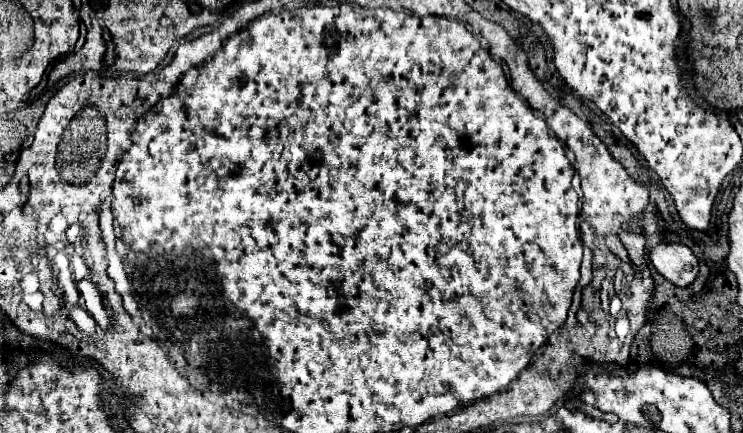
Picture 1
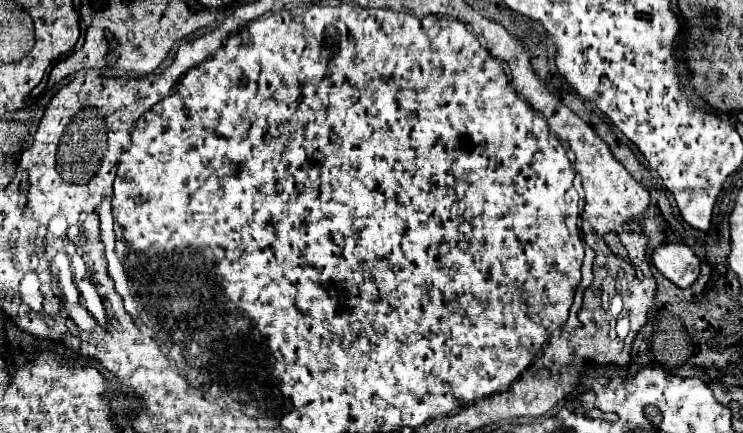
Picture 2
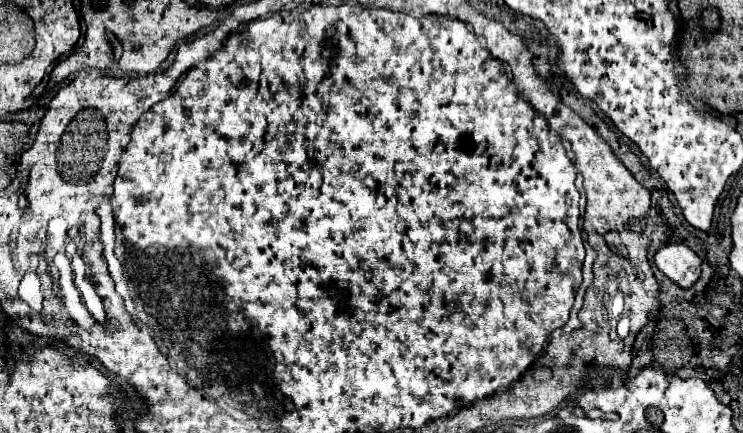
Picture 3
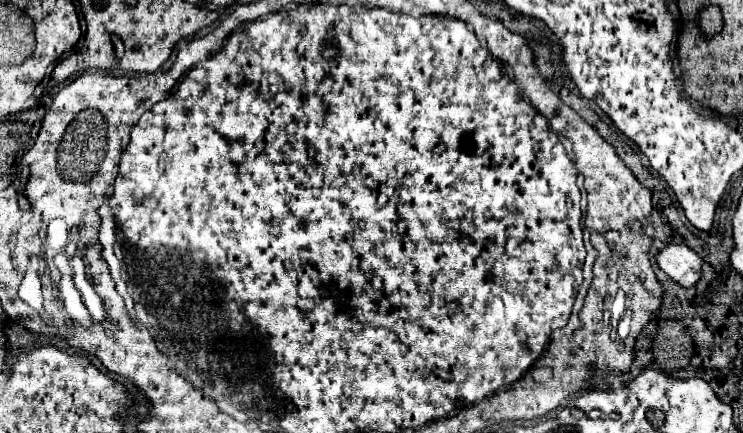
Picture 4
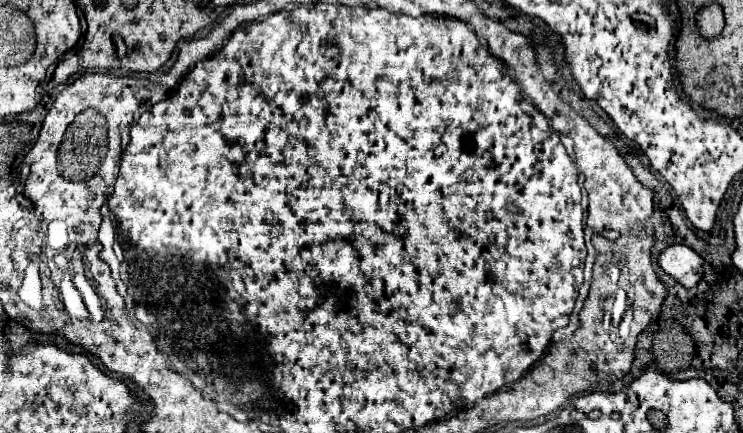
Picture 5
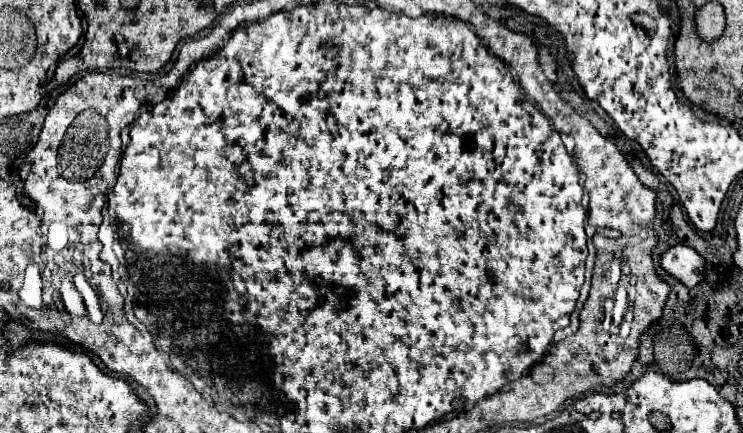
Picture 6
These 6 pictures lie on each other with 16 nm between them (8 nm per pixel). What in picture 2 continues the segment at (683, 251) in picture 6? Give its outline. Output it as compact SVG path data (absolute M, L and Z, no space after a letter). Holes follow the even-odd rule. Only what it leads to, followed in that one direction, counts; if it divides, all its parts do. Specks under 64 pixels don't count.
M662 244L654 250L656 268L676 286L690 288L700 276L700 258L686 244Z

